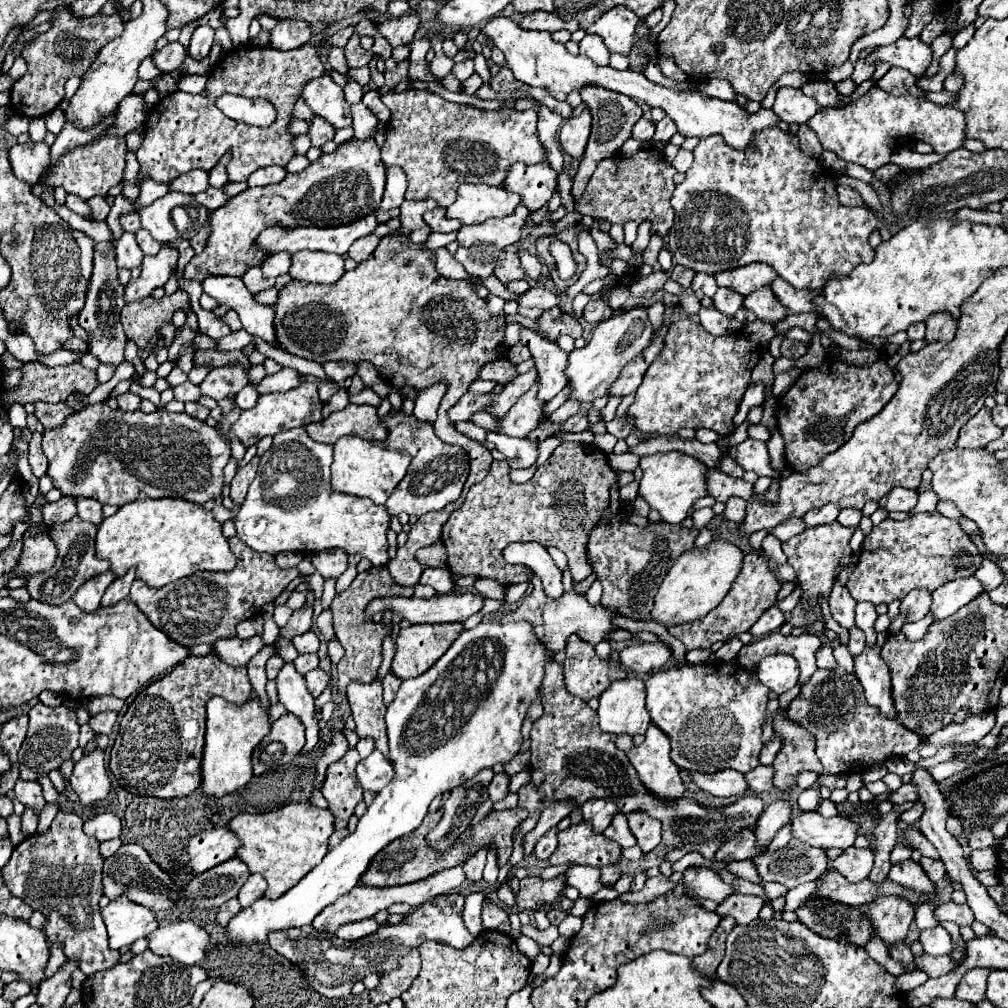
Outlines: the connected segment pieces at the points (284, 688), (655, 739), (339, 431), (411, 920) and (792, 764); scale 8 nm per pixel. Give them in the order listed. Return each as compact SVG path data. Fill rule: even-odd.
M285 664L281 668L281 672L277 676L277 690L279 690L279 702L283 702L283 706L291 714L301 718L301 722L305 724L307 742L305 742L301 754L311 752L319 740L319 724L313 718L315 716L315 704L313 704L315 698L307 690L305 678L299 672L295 672L293 664Z
M651 724L643 744L627 750L627 758L633 768L639 772L639 780L643 786L661 800L679 800L685 794L683 780L679 776L679 768L669 758L669 738Z
M349 404L341 412L333 412L319 424L309 424L307 432L313 440L335 444L341 436L361 436L365 440L385 440L387 426L379 420L375 406Z
M445 894L415 908L409 916L405 916L401 924L395 926L383 924L375 934L361 938L357 942L343 942L329 932L317 932L313 926L289 928L287 932L271 932L271 936L267 938L269 946L287 960L291 960L293 964L299 964L307 978L309 974L313 974L313 970L323 972L319 980L321 988L317 988L319 994L325 992L327 998L345 998L351 992L353 982L363 980L367 976L367 970L373 974L395 970L399 966L399 958L407 954L413 946L421 946L425 940L437 940L453 948L467 948L475 940L475 936L467 932L461 912L463 912L463 896Z
M777 712L773 720L773 730L783 736L783 748L777 754L775 768L775 788L781 792L791 792L797 788L795 780L799 772L812 771L821 774L822 764L815 756L815 738L795 722L785 718L785 712Z

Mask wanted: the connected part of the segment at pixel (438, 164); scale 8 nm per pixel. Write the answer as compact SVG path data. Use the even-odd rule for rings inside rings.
M427 90L387 92L383 104L391 110L387 138L381 148L383 164L397 164L407 174L407 200L433 198L447 208L455 200L459 184L499 186L513 162L537 164L545 158L537 138L537 114L533 110L487 112L453 104Z

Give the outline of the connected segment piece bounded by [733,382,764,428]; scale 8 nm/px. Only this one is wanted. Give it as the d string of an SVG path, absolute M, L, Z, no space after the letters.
M756 383L752 386L750 385L739 405L738 412L733 419L734 426L737 428L741 425L746 419L746 414L749 412L750 408L753 406L760 406L764 401L763 394L764 385L762 383Z

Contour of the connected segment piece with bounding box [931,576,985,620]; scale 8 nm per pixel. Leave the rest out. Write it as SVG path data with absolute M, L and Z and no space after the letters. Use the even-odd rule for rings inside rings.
M975 576L951 580L933 592L931 612L935 614L935 620L949 618L951 614L955 614L961 606L969 604L981 592L985 592L985 586Z

